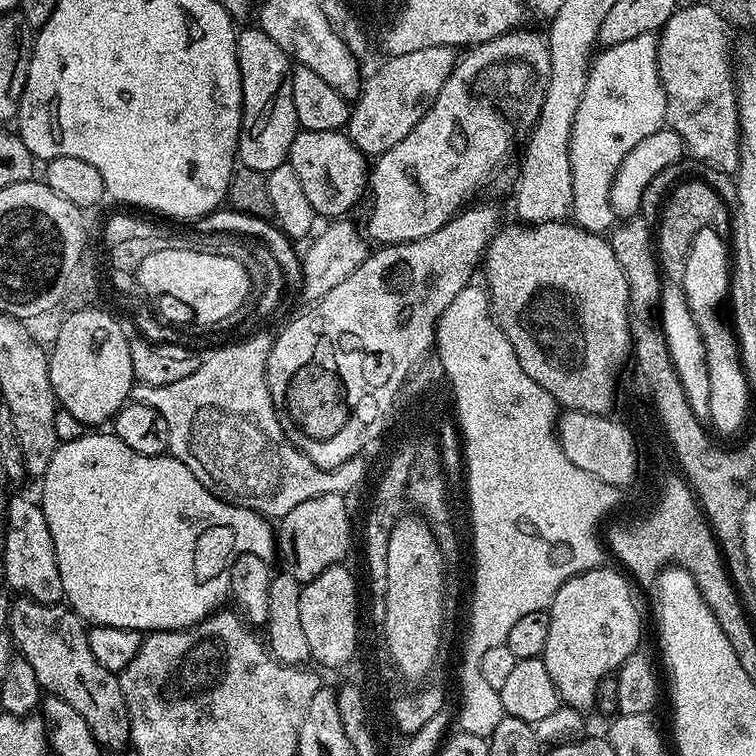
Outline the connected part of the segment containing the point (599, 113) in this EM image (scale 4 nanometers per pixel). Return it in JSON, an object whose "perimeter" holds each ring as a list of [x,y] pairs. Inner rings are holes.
{"perimeter":[[[642,34],[638,38],[630,38],[628,42],[618,42],[614,46],[604,48],[591,61],[588,69],[586,90],[582,94],[582,102],[578,102],[578,114],[574,114],[574,126],[570,134],[570,174],[572,175],[572,211],[571,219],[587,232],[604,234],[617,223],[618,217],[610,206],[610,186],[614,182],[614,174],[618,174],[618,166],[622,166],[622,158],[647,138],[654,130],[665,127],[666,102],[668,95],[658,74],[656,61],[657,37],[653,34]]]}

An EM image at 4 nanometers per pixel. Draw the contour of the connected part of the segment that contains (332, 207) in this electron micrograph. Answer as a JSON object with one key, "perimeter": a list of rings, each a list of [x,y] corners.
{"perimeter":[[[297,131],[294,142],[290,145],[287,164],[292,167],[294,174],[298,174],[298,182],[302,182],[302,191],[306,193],[310,206],[314,206],[317,217],[347,217],[344,215],[363,196],[365,199],[370,184],[370,164],[365,154],[352,144],[343,131]]]}

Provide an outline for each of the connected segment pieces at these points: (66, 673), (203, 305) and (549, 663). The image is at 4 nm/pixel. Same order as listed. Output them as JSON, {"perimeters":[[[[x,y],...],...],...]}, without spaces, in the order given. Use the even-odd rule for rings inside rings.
{"perimeters":[[[[16,598],[11,601],[8,629],[11,632],[15,651],[30,662],[41,689],[45,693],[62,698],[62,702],[68,703],[69,706],[74,706],[74,710],[78,710],[78,714],[82,714],[82,718],[86,718],[86,726],[90,726],[101,749],[113,748],[114,751],[120,752],[123,748],[129,747],[130,714],[126,710],[122,686],[117,673],[106,670],[106,666],[100,665],[98,658],[94,658],[94,654],[90,651],[86,624],[81,620],[80,615],[63,603],[40,604],[36,600]]],[[[166,248],[152,253],[148,258],[143,258],[136,273],[140,280],[144,280],[144,289],[152,292],[172,292],[172,296],[179,300],[188,300],[192,304],[194,320],[200,324],[219,326],[224,318],[228,318],[238,310],[249,298],[250,279],[249,272],[240,260],[235,260],[222,254],[202,254],[189,248]]],[[[601,566],[571,576],[554,594],[552,606],[547,609],[550,634],[542,659],[567,707],[591,709],[599,683],[613,675],[641,647],[640,612],[628,585],[629,577],[620,572]]]]}

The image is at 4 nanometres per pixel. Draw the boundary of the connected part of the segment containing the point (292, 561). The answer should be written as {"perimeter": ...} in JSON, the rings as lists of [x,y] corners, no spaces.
{"perimeter":[[[339,492],[330,494],[318,494],[318,498],[306,498],[306,502],[298,502],[290,514],[279,517],[278,520],[278,556],[284,559],[286,571],[303,586],[309,584],[322,570],[333,568],[341,563],[348,552],[348,547],[352,544],[352,520],[348,517],[348,504],[343,495]]]}

